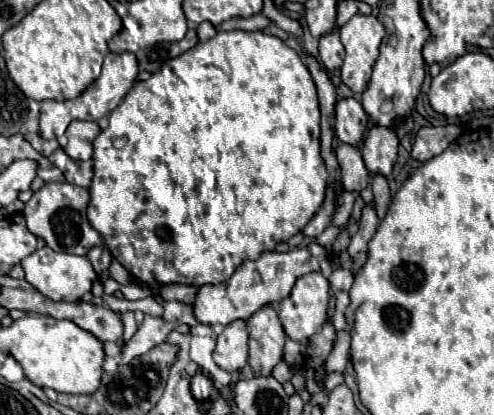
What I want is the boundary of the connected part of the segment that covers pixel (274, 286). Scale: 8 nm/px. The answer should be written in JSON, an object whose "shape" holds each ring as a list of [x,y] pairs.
{"shape":[[[307,243],[303,247],[289,249],[287,253],[277,253],[277,251],[263,251],[259,259],[247,259],[237,267],[233,277],[227,281],[227,285],[205,285],[199,287],[197,299],[195,299],[195,317],[201,323],[223,323],[229,325],[237,319],[249,319],[255,311],[259,311],[265,305],[279,305],[285,297],[291,295],[291,289],[295,281],[307,273],[321,271],[321,261],[331,259],[331,249],[319,243]]]}

